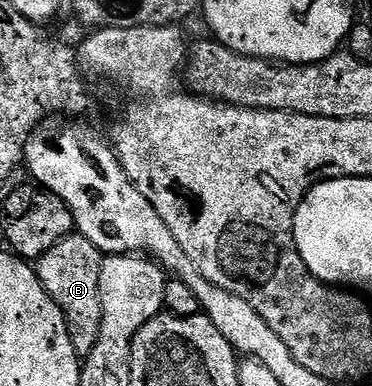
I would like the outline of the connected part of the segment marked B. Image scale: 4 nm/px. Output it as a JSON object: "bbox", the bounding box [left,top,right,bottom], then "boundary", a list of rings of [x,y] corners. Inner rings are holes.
{"bbox":[34,231,104,359],"boundary":[[[77,231],[70,237],[61,239],[57,247],[49,247],[45,255],[37,258],[34,266],[39,282],[45,287],[47,294],[57,303],[67,320],[69,339],[73,343],[75,352],[80,358],[86,359],[97,347],[97,339],[101,335],[101,319],[103,318],[103,304],[101,303],[101,263],[104,253],[89,239],[85,239]]]}

